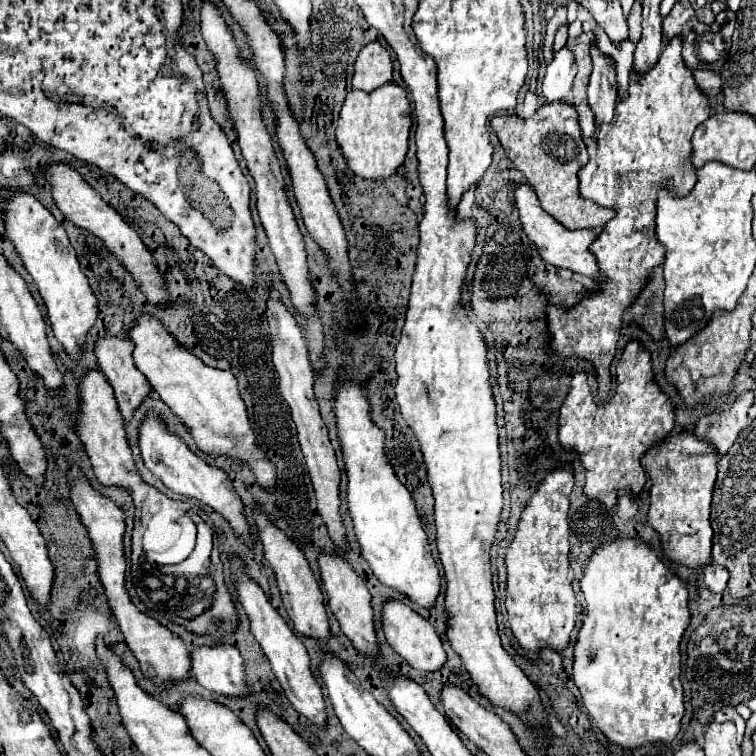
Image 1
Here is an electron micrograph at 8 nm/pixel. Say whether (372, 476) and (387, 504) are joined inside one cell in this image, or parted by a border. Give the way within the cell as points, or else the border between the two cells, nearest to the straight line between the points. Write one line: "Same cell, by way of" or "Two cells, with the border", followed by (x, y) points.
Same cell, by way of (386, 488)

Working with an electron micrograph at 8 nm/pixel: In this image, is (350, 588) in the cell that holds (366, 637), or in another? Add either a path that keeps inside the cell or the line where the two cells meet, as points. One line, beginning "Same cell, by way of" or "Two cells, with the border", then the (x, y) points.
Same cell, by way of (356, 614)

